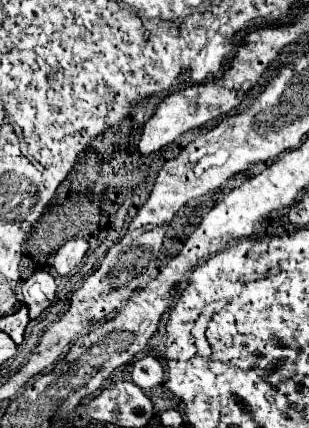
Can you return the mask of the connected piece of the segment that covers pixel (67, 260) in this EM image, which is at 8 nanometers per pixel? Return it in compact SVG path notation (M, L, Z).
M73 238L66 241L54 255L54 269L58 271L58 275L68 275L74 267L78 267L78 263L86 255L86 251L88 251L86 239Z

